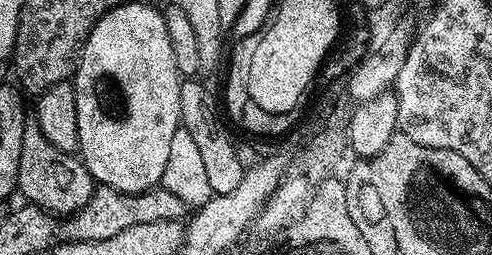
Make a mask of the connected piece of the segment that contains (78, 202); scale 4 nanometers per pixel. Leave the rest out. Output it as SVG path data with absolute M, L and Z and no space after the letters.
M28 121L22 132L22 156L18 160L19 193L24 193L31 205L40 206L53 216L67 216L88 203L93 189L90 172L79 157L54 148L54 144L42 136L42 128L38 128L36 121Z

